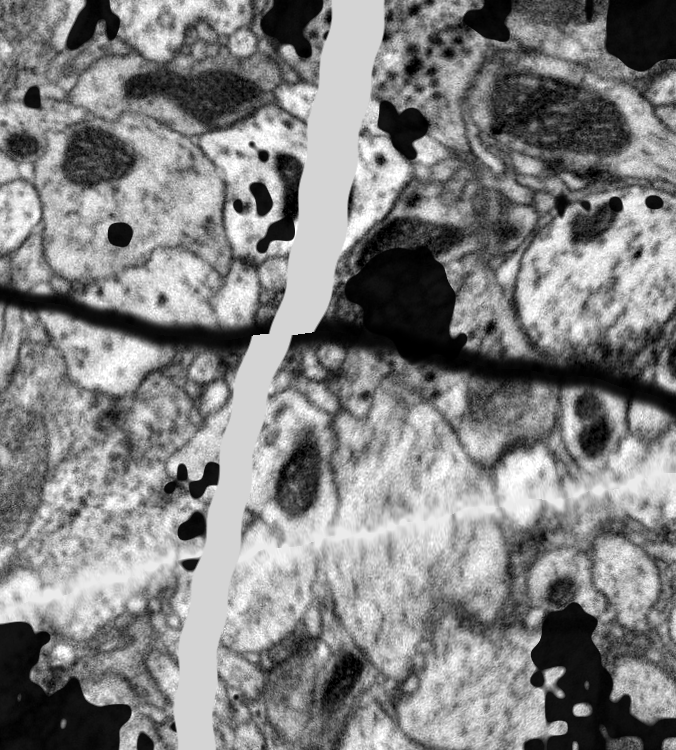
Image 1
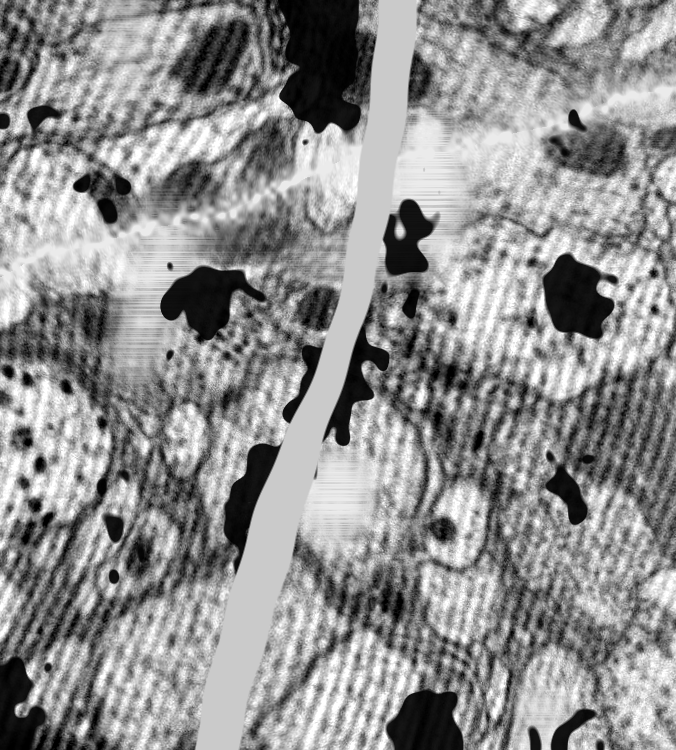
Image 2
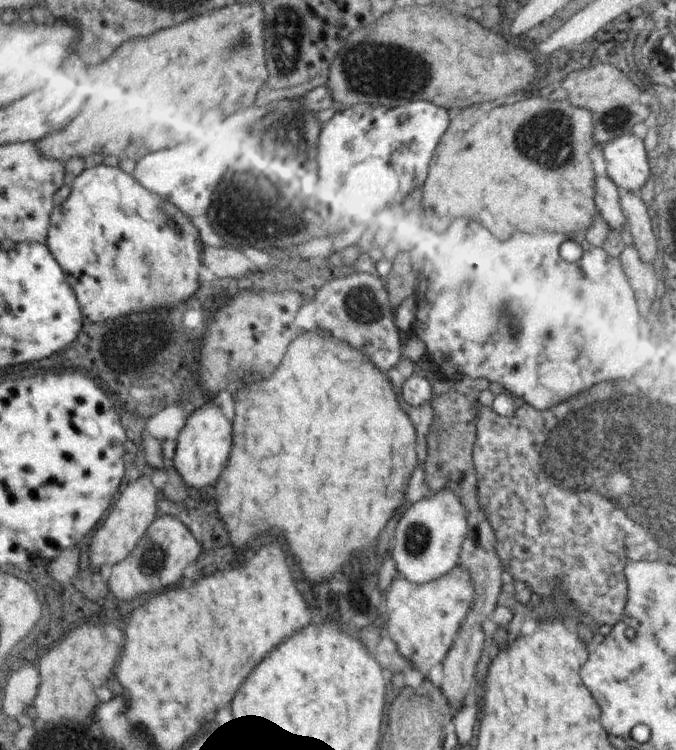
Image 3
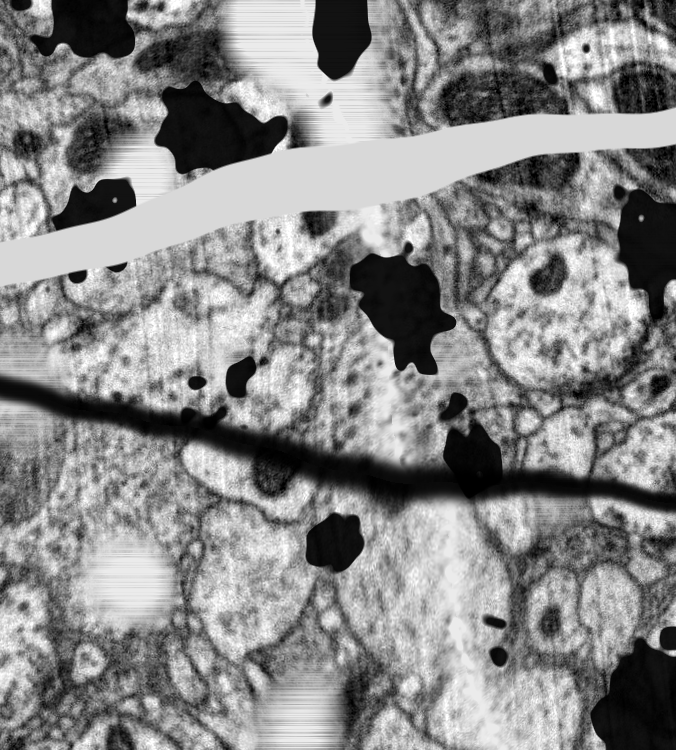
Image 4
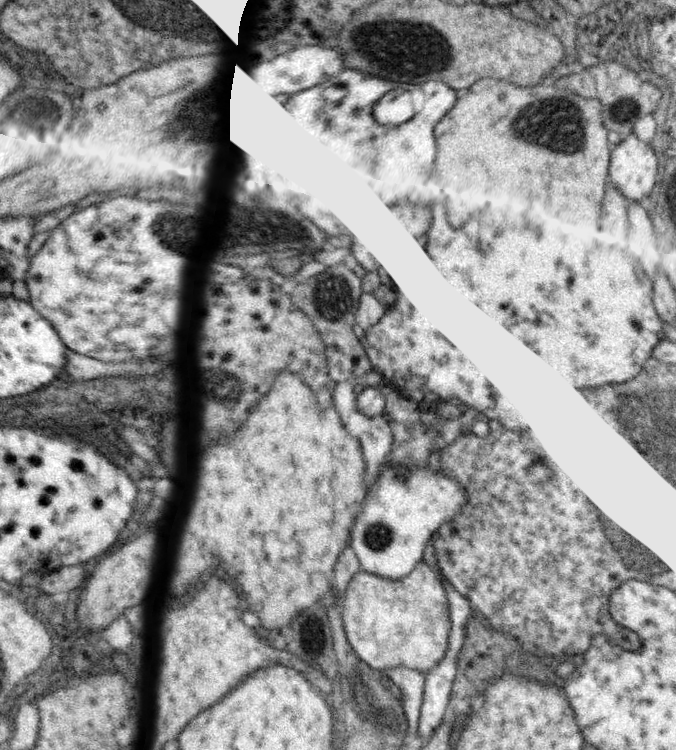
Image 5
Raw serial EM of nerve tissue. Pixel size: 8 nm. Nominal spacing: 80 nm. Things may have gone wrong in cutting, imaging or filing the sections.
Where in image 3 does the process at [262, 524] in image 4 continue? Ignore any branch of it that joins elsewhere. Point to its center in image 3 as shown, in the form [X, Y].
[425, 620]

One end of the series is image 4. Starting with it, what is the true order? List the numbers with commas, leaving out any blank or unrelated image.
4, 1, 5, 2, 3

